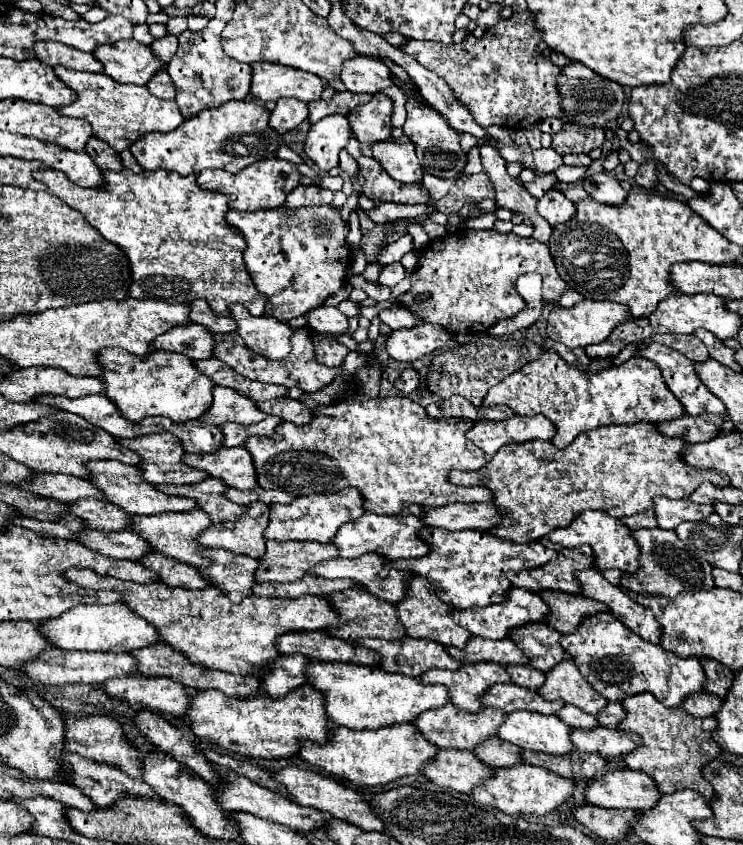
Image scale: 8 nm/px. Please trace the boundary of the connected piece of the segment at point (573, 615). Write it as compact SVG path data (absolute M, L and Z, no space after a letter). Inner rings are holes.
M541 590L539 596L549 606L549 614L545 618L545 624L561 634L569 634L569 632L577 630L581 618L585 618L587 614L605 612L605 606L601 606L601 602L581 598L581 594Z

